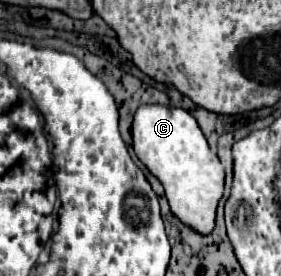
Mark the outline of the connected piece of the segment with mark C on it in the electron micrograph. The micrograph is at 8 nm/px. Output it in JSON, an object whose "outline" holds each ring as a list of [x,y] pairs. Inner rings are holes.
{"outline":[[[146,103],[140,105],[134,115],[132,137],[138,159],[164,185],[172,213],[198,233],[210,233],[224,191],[224,167],[210,149],[196,119],[182,107]]]}

